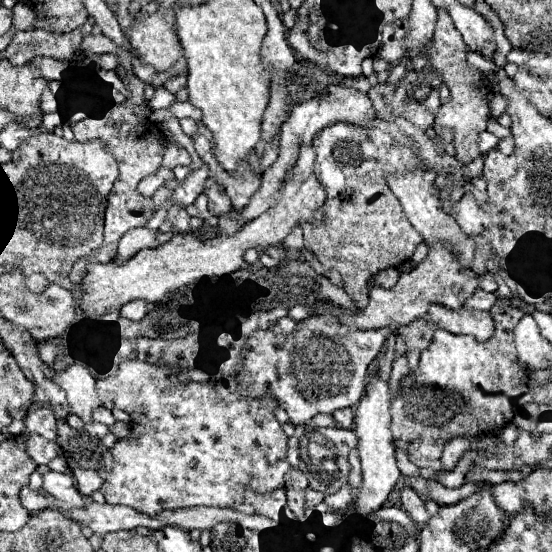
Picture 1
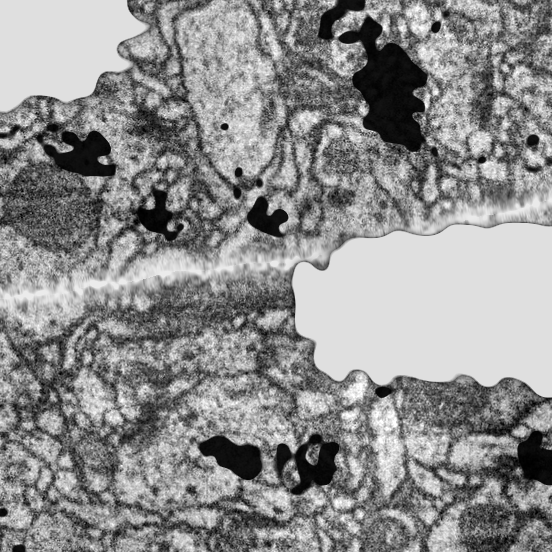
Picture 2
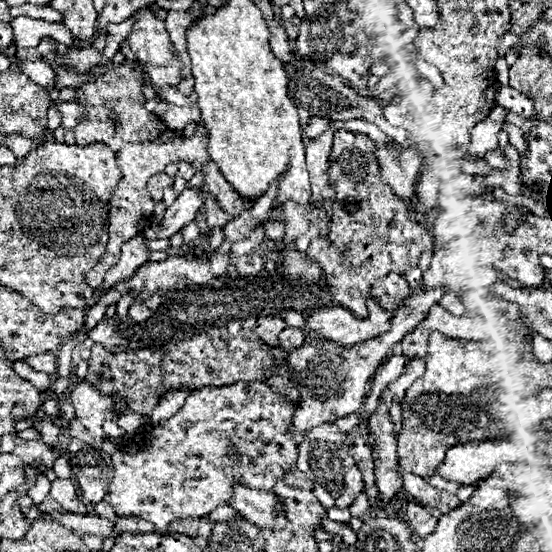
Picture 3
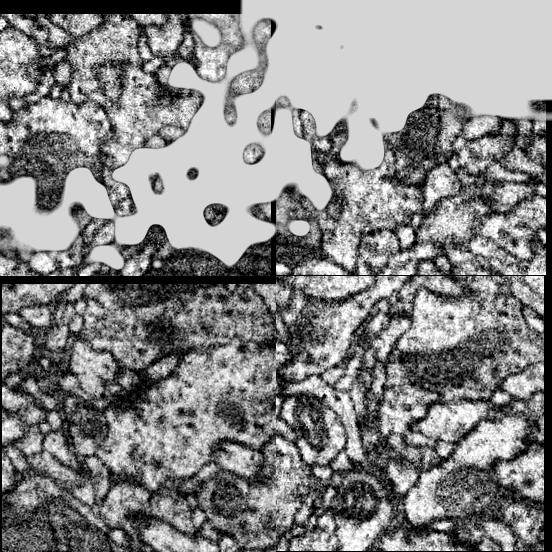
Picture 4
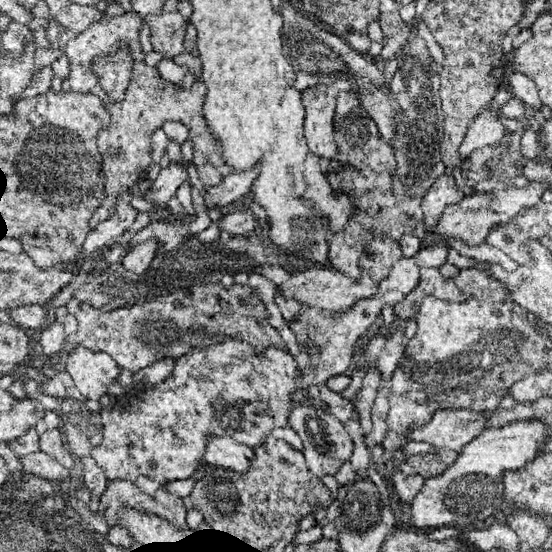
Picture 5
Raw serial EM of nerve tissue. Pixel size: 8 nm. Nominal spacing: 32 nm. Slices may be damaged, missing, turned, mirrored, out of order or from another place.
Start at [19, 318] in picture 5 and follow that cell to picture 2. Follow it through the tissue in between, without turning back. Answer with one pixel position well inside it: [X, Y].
[52, 354]

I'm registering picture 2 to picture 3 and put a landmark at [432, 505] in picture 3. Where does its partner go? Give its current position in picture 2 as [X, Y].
[436, 496]

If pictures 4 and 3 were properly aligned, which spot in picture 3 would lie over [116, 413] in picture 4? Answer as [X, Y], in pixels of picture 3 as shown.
[123, 458]

